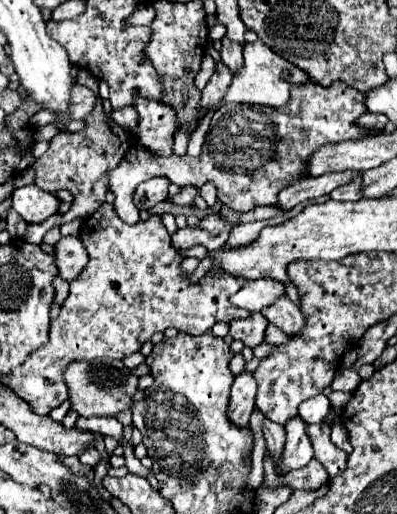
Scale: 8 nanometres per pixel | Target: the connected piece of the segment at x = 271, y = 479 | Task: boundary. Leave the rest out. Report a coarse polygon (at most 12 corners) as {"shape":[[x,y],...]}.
{"shape":[[270,458],[263,466],[267,487],[319,489],[329,481],[317,459],[307,467],[275,473]]}

